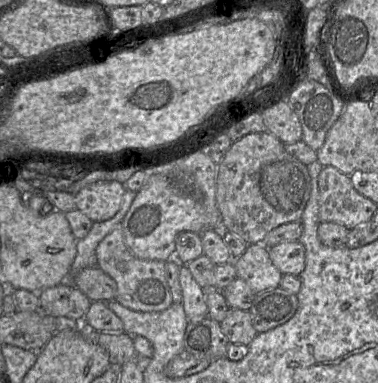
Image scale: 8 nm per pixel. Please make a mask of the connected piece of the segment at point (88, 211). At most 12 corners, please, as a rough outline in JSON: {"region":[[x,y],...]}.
{"region":[[118,181],[90,183],[75,194],[75,207],[93,222],[120,209]]}

